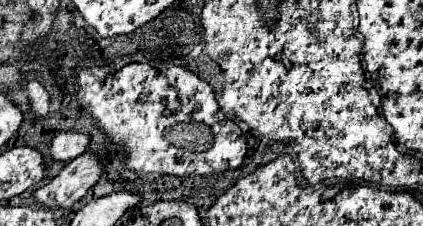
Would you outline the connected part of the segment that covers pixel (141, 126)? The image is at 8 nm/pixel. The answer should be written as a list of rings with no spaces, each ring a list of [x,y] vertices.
[[[129,64],[105,82],[99,82],[93,76],[93,70],[79,68],[77,90],[79,100],[83,104],[81,114],[95,118],[97,126],[107,132],[113,144],[125,148],[129,170],[161,172],[173,176],[209,176],[241,168],[243,164],[243,158],[247,154],[247,140],[241,128],[235,122],[227,120],[223,112],[219,112],[213,88],[193,72],[187,72],[185,68],[171,66],[167,74],[159,74],[149,64]]]

